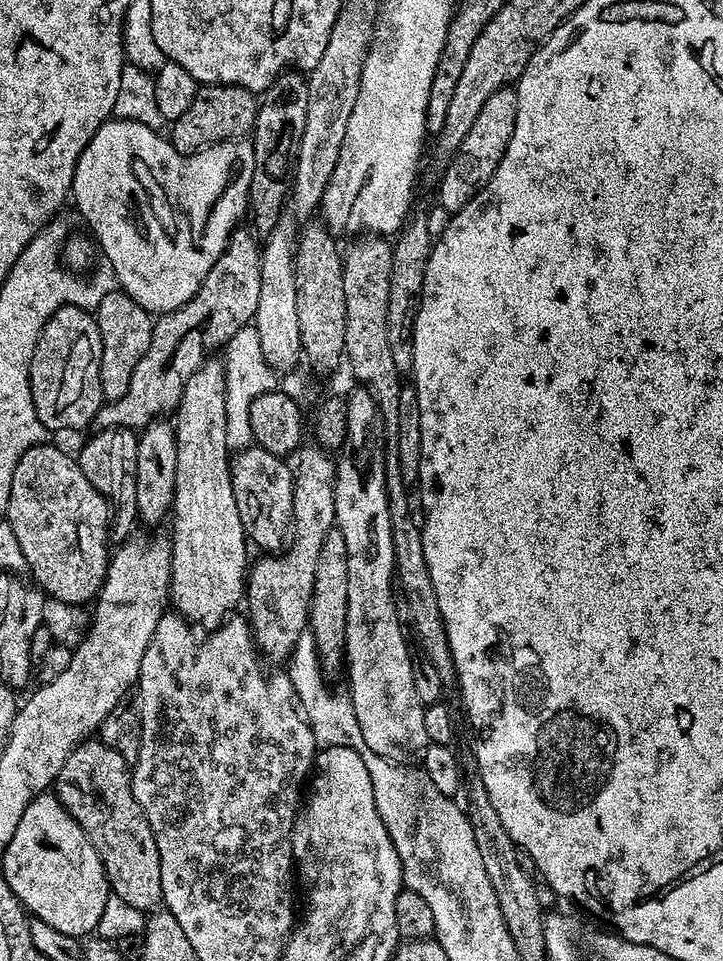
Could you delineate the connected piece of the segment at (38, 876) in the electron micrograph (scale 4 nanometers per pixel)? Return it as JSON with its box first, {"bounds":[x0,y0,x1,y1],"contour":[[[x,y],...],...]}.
{"bounds":[2,791,110,938],"contour":[[[51,791],[40,793],[30,802],[30,806],[26,806],[26,814],[22,814],[18,821],[18,830],[14,830],[10,846],[6,846],[2,863],[2,880],[20,900],[25,912],[37,920],[46,922],[46,926],[54,926],[54,930],[62,930],[62,934],[84,938],[95,933],[98,918],[102,918],[106,898],[110,895],[108,875],[104,872],[96,848],[88,841],[86,833],[80,829],[78,822],[74,822],[74,818]]]}

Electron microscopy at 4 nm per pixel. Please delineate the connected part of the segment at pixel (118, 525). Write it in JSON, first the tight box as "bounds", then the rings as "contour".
{"bounds":[78,428,137,533],"contour":[[[102,428],[84,444],[78,453],[80,468],[86,478],[108,501],[111,509],[110,528],[113,533],[133,531],[132,523],[137,523],[136,510],[136,441],[137,433],[130,428]]]}

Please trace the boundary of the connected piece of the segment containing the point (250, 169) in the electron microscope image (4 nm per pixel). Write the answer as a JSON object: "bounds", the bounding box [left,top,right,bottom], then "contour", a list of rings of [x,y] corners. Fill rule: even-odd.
{"bounds":[70,118,254,314],"contour":[[[110,118],[97,130],[94,138],[90,138],[90,142],[84,147],[84,153],[78,158],[70,196],[73,201],[76,199],[76,208],[80,211],[81,218],[88,223],[89,230],[87,229],[87,231],[94,237],[99,251],[100,248],[104,251],[104,256],[108,259],[105,260],[107,267],[111,268],[112,273],[116,275],[117,285],[126,295],[134,298],[134,302],[138,302],[138,306],[142,306],[147,312],[163,314],[178,310],[186,302],[190,302],[190,298],[194,298],[198,286],[202,286],[206,274],[210,274],[214,262],[218,262],[218,258],[226,250],[232,231],[243,221],[240,220],[243,216],[245,219],[246,213],[249,211],[248,187],[250,186],[250,178],[254,178],[254,150],[251,139],[227,140],[221,144],[204,148],[200,152],[195,152],[193,156],[184,156],[173,146],[171,139],[164,137],[163,140],[157,129],[140,124],[137,120]]]}

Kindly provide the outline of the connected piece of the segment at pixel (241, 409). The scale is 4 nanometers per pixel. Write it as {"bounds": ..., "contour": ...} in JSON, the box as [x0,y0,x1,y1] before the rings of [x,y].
{"bounds":[222,326,278,450],"contour":[[[252,326],[238,330],[238,334],[228,339],[222,349],[222,363],[226,378],[226,442],[229,449],[239,450],[253,443],[250,402],[254,402],[258,394],[266,394],[277,387],[278,373],[268,365],[266,358],[262,358],[262,346]]]}

